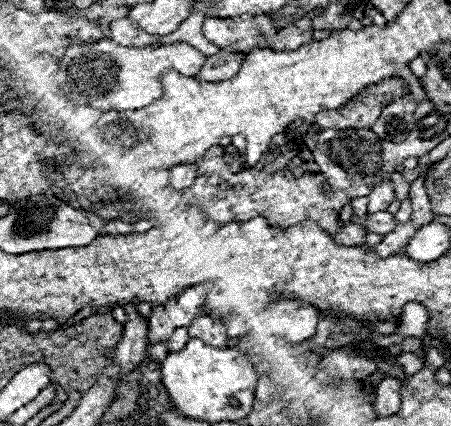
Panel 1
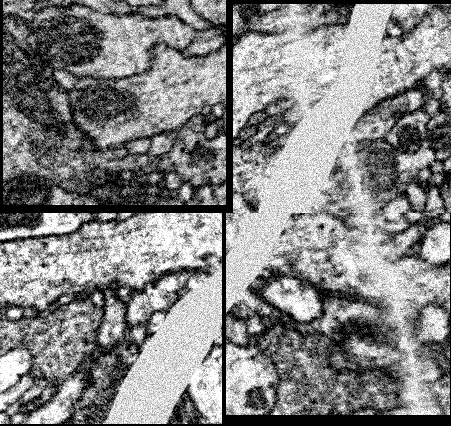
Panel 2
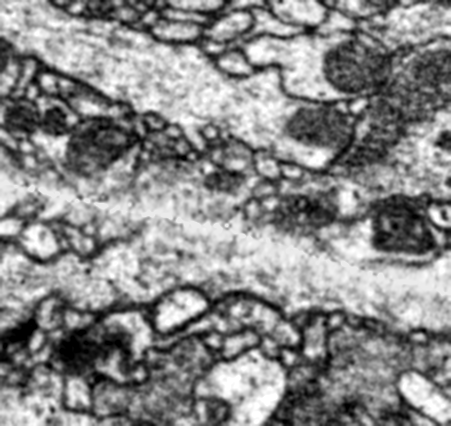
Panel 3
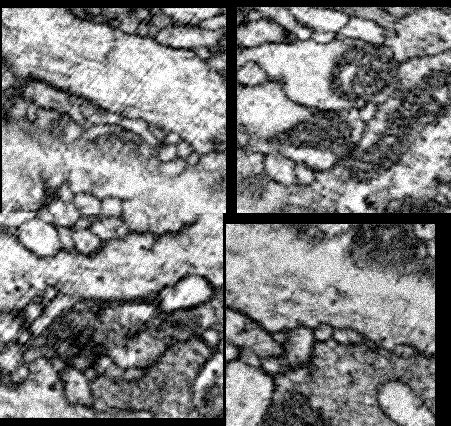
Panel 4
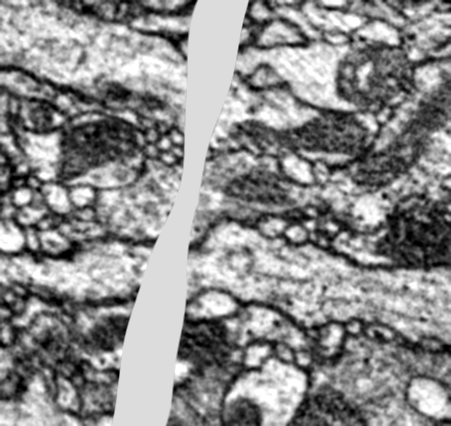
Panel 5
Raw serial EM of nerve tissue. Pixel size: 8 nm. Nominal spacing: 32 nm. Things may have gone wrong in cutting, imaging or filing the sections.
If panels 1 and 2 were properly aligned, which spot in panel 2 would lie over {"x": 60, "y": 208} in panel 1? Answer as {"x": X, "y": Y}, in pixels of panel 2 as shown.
{"x": 51, "y": 191}

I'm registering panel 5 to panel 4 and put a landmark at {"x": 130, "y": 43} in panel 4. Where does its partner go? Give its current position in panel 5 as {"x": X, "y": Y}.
{"x": 107, "y": 29}

